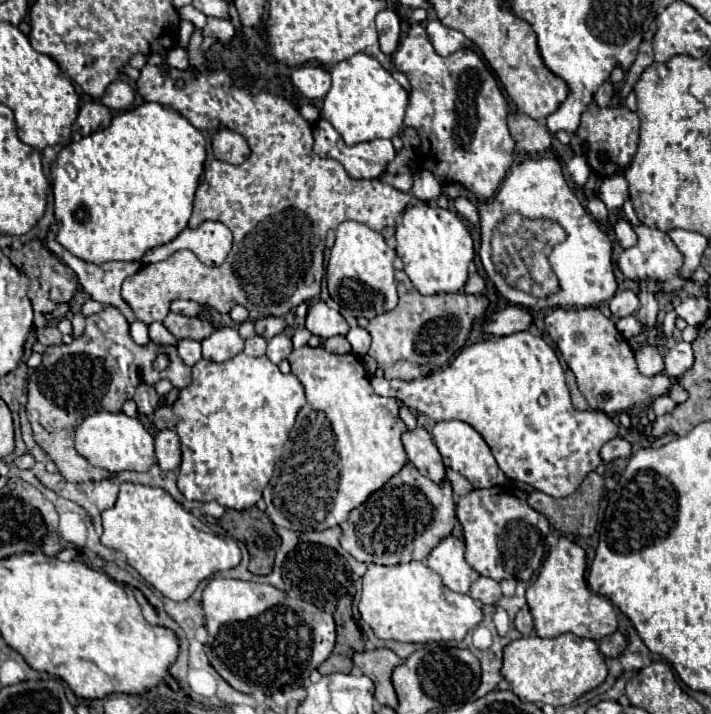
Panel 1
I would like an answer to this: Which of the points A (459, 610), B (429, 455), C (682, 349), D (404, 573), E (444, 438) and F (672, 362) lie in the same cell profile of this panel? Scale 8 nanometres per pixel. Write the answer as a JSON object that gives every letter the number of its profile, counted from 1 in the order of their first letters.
{"A":1,"B":2,"C":3,"D":1,"E":4,"F":3}

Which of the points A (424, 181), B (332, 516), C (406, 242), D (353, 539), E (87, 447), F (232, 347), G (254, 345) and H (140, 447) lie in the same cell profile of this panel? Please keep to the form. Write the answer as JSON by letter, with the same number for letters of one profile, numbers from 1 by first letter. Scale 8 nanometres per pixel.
{"A":1,"B":2,"C":3,"D":4,"E":5,"F":6,"G":7,"H":5}

